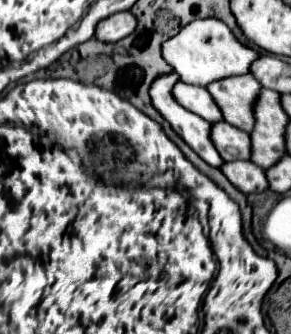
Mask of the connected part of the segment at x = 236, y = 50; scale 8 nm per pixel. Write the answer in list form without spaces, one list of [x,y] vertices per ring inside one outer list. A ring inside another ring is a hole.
[[[204,18],[190,22],[176,36],[162,42],[162,58],[172,66],[176,74],[180,74],[182,82],[206,86],[214,80],[248,74],[250,64],[258,58],[258,52],[238,42],[236,36],[228,30],[228,26],[218,18]]]

